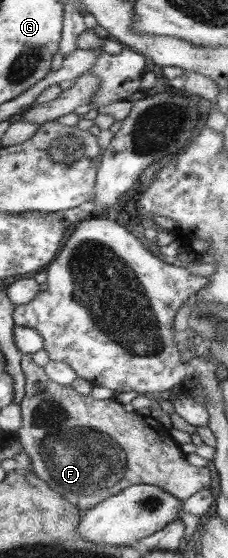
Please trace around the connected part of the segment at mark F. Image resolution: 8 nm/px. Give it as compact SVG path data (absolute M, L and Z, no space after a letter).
M22 353L25 397L20 403L22 426L17 436L33 465L34 475L84 511L134 484L154 484L182 501L210 488L212 473L186 461L168 428L154 421L154 437L144 435L151 416L128 412L113 399L80 395L71 385L50 381L43 367Z

